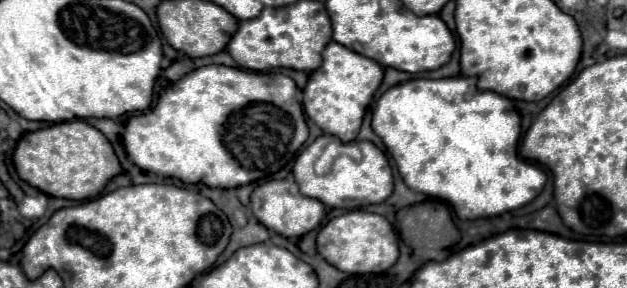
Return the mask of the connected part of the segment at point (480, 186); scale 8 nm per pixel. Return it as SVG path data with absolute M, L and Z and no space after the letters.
M469 76L455 78L413 78L381 94L373 108L371 128L383 140L393 156L403 182L421 194L449 202L461 220L489 218L521 208L537 198L545 186L545 172L515 156L521 126L513 100L497 92L479 92L477 80Z

